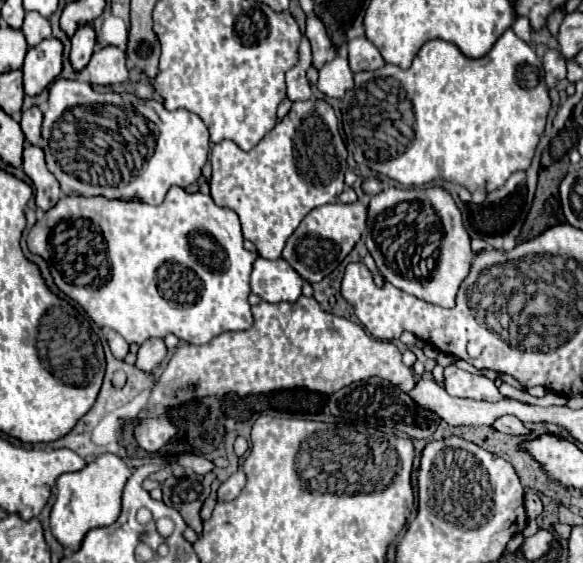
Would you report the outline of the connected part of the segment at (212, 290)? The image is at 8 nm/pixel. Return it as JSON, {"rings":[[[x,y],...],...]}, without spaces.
{"rings":[[[172,186],[164,198],[162,204],[158,206],[150,206],[146,202],[122,202],[122,200],[102,200],[100,196],[96,198],[82,198],[82,196],[62,196],[58,200],[58,204],[54,208],[50,208],[44,218],[40,222],[34,224],[34,228],[28,234],[28,250],[32,254],[42,256],[48,264],[50,264],[50,272],[54,278],[54,284],[58,286],[60,292],[64,292],[68,298],[72,298],[74,302],[78,302],[86,314],[100,326],[100,328],[112,328],[116,330],[126,342],[136,342],[136,344],[144,344],[148,338],[164,338],[166,334],[176,334],[182,342],[190,342],[190,344],[206,344],[210,342],[214,336],[222,334],[222,332],[230,332],[230,330],[248,330],[252,326],[252,312],[250,312],[250,304],[248,304],[248,296],[250,296],[250,272],[252,272],[252,264],[258,258],[256,254],[244,250],[242,246],[244,236],[240,230],[240,222],[238,216],[224,208],[224,206],[216,206],[214,200],[206,194],[194,192],[188,194],[178,186]]]}

